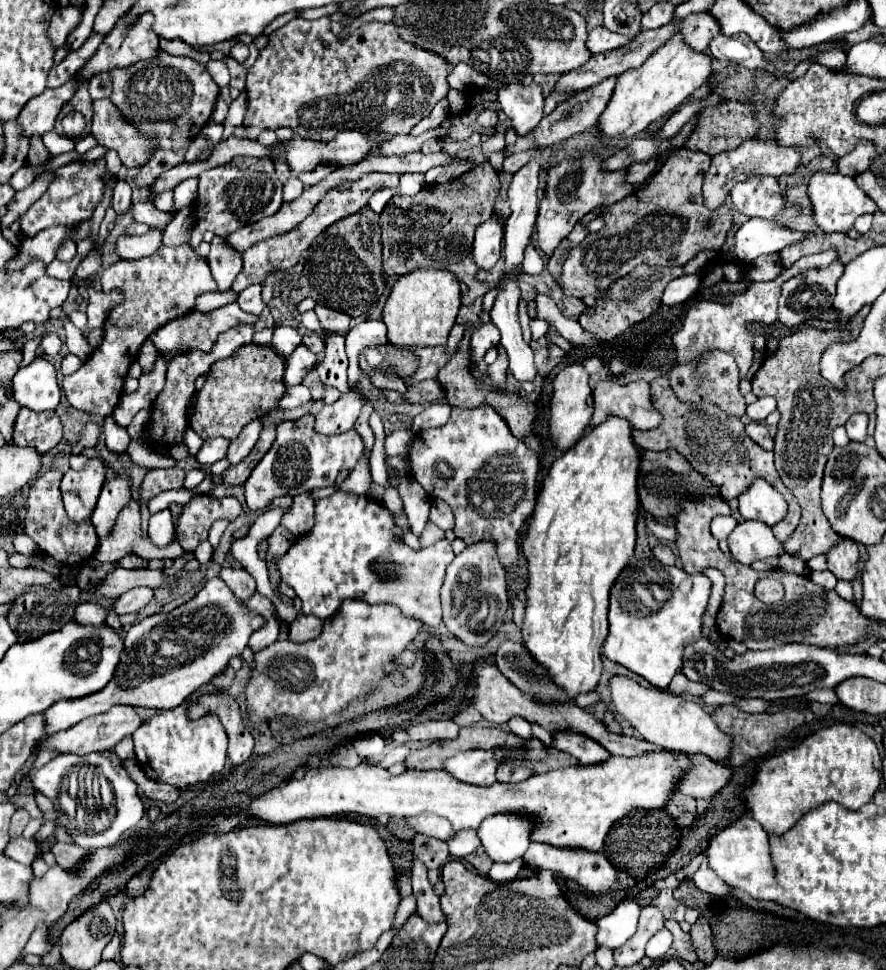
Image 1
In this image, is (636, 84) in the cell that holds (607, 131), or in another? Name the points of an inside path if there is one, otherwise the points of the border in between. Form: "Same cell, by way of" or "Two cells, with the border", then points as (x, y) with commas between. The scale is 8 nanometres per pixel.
Same cell, by way of (622, 107)

